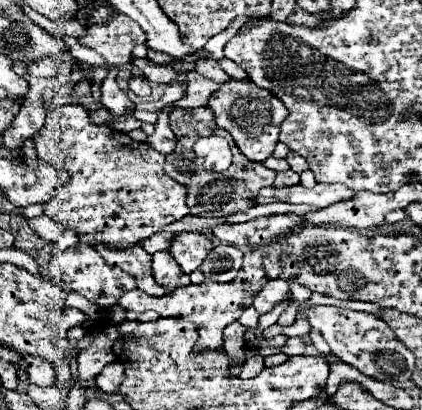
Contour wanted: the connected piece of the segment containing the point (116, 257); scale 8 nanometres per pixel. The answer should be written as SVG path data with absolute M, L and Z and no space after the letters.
M94 245L94 249L104 257L104 261L108 265L118 265L120 269L124 269L126 273L130 271L130 275L136 277L138 281L138 289L142 289L144 293L148 295L164 295L166 291L154 281L152 277L152 269L150 269L150 255L140 247L140 245L134 245L134 247L128 247L126 251L124 249L112 249L112 247L104 247L104 245Z

